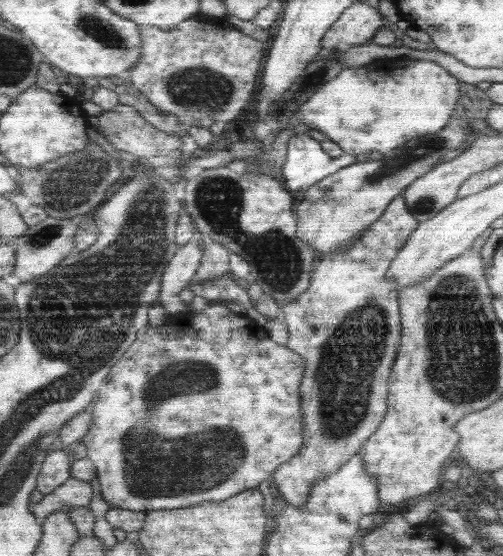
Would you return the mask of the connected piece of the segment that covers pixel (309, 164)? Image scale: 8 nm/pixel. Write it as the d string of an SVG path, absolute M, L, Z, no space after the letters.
M307 133L288 139L287 162L282 166L281 175L294 197L301 195L320 179L356 162L355 156L351 154L343 153L336 158L330 156L320 143Z

